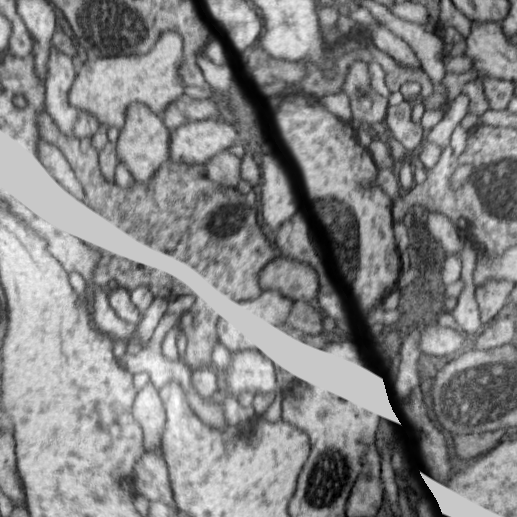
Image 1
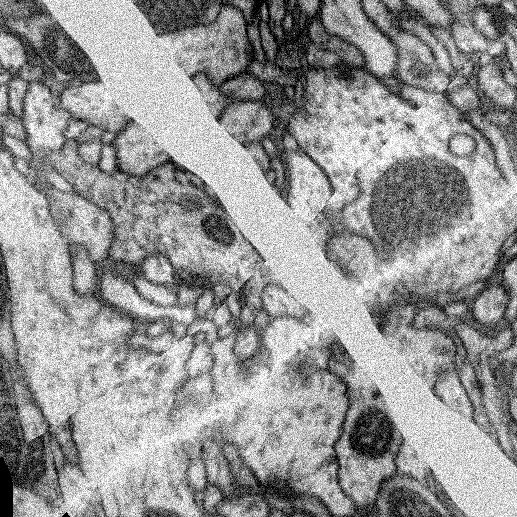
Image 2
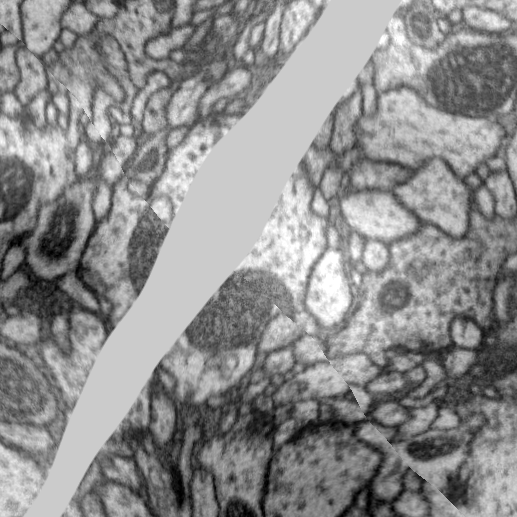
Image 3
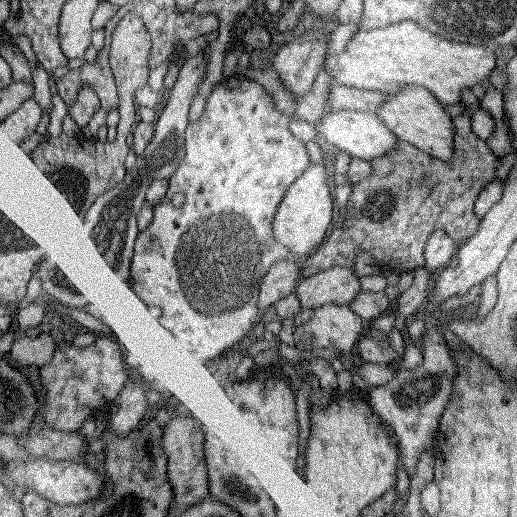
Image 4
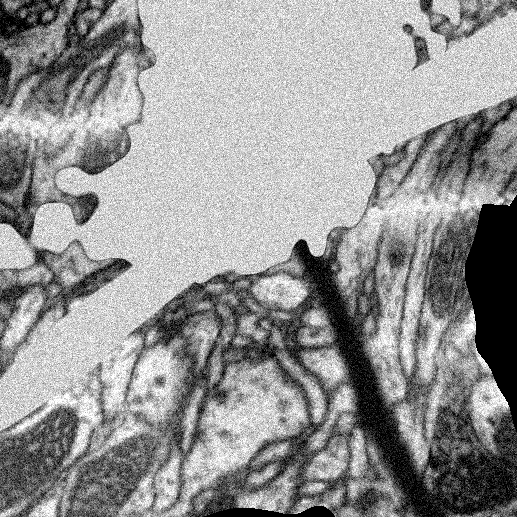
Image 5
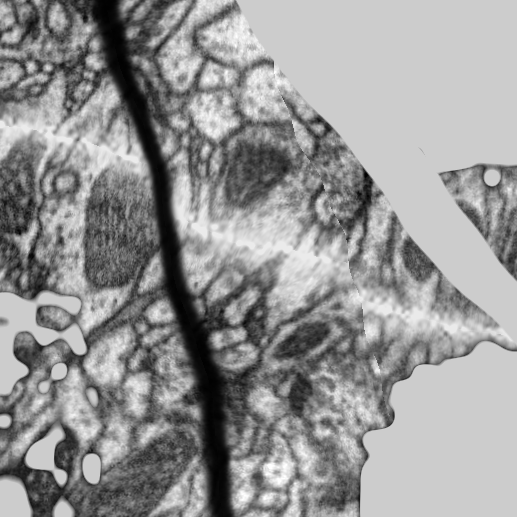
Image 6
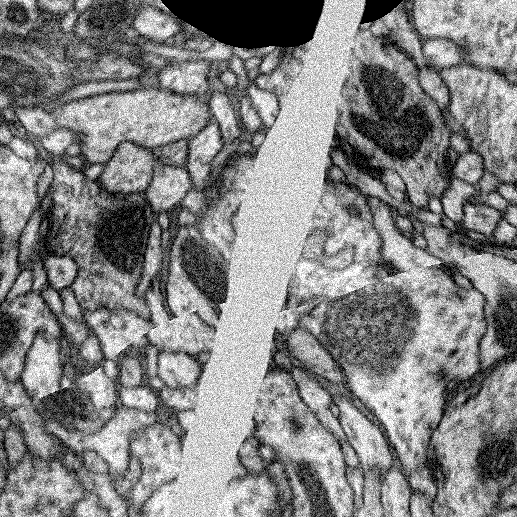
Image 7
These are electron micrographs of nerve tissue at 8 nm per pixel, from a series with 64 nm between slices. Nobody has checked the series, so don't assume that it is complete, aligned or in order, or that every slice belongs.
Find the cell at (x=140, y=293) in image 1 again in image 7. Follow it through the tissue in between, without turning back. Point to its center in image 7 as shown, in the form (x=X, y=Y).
(x=61, y=271)

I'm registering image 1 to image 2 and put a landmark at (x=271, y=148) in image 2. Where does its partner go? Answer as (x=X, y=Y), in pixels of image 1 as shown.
(x=248, y=156)

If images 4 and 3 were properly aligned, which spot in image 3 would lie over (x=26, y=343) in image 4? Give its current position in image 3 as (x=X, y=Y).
(x=4, y=324)

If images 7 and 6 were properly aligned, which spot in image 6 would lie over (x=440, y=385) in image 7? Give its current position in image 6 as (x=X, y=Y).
(x=53, y=276)

